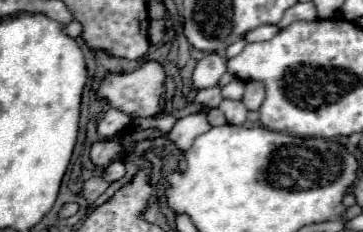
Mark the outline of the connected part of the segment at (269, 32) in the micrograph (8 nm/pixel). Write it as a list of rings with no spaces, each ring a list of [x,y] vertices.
[[[261,25],[261,27],[253,29],[253,31],[249,31],[249,33],[245,35],[245,39],[247,39],[249,43],[253,43],[253,41],[269,41],[269,39],[273,39],[277,33],[279,33],[279,27],[277,27],[277,25]]]

